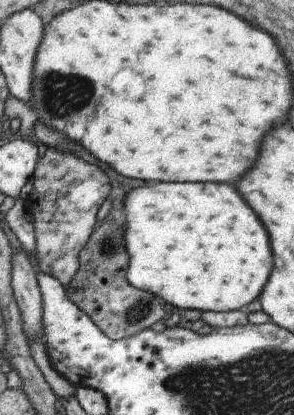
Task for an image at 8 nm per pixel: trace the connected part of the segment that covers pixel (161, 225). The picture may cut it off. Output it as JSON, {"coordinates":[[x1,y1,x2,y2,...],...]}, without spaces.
{"coordinates":[[144,183,134,189,130,189,122,203,124,209,124,249,127,255,125,265,125,280,133,287,161,299,176,309,198,309,198,311,227,312,244,309,247,303,258,297,262,286,268,277,268,265,270,265,270,251,268,251,268,239,264,233,264,227,256,219,256,215,248,209,248,205,242,201,242,197,232,189,232,185,218,185,218,183]]}

